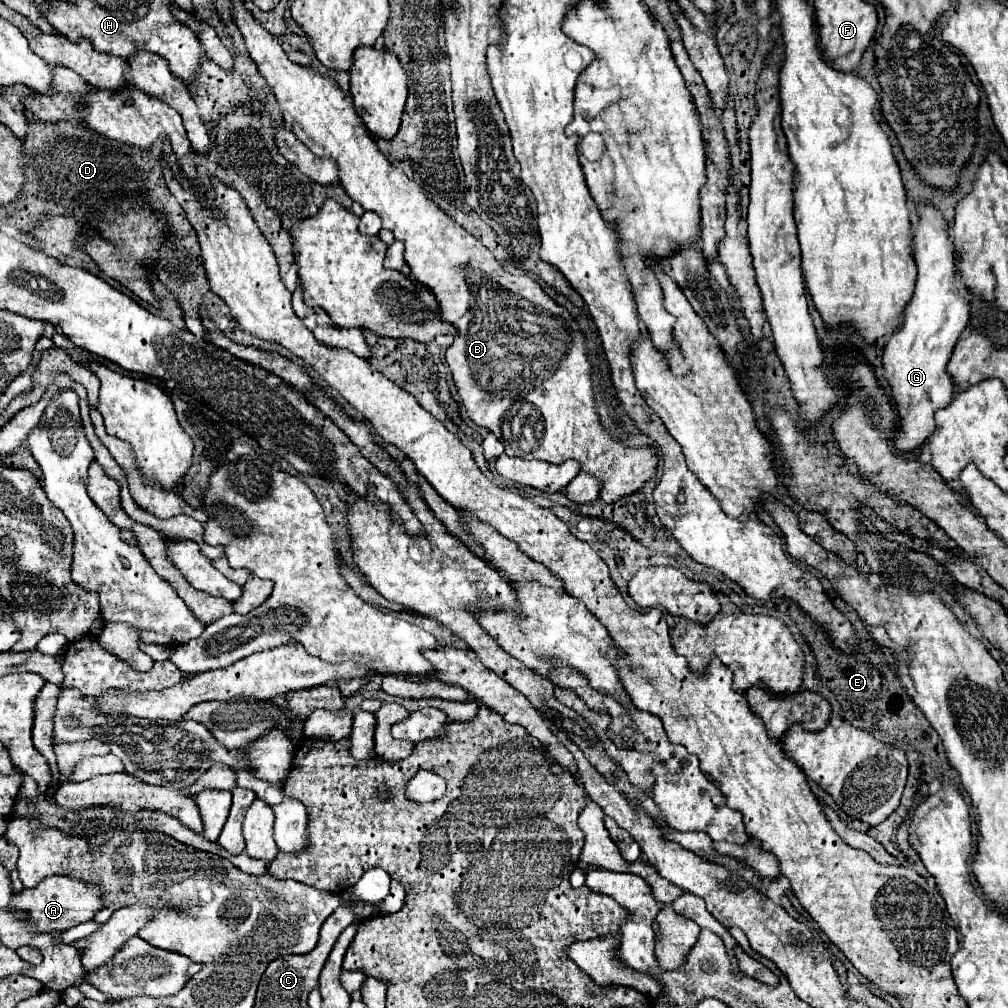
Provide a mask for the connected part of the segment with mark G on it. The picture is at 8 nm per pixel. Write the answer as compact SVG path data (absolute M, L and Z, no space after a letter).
M919 203L917 215L919 223L913 233L913 255L919 269L917 287L905 307L901 329L891 335L883 353L885 379L889 381L901 419L901 431L897 431L893 445L901 453L913 453L933 435L935 411L947 407L949 399L953 399L953 381L945 367L961 331L969 325L969 303L955 287L955 251L949 243L943 217L927 203Z

